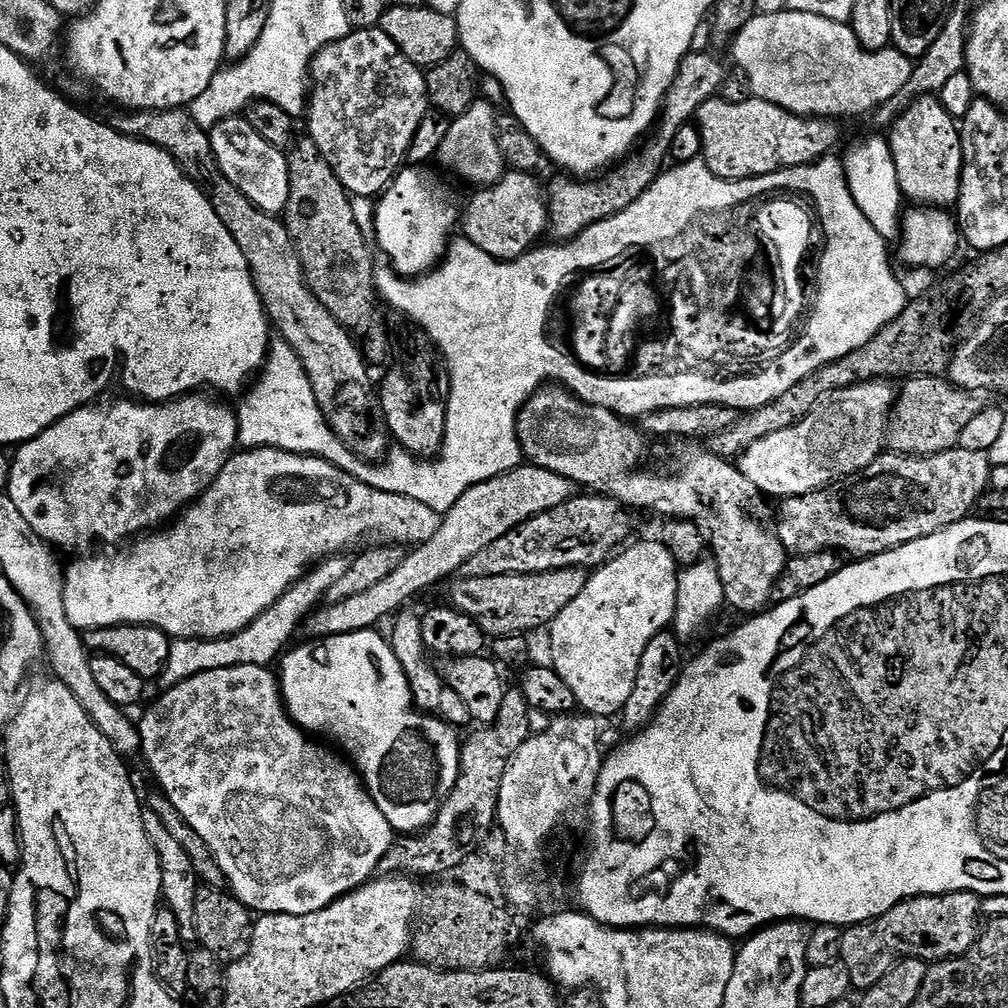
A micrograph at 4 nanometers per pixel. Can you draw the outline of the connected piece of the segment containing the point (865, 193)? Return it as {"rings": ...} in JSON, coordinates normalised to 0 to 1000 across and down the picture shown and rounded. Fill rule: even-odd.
{"rings":[[[861,135],[850,143],[841,147],[841,152],[835,155],[837,176],[841,178],[843,192],[847,200],[851,200],[851,208],[863,216],[863,224],[875,232],[875,236],[882,240],[893,237],[893,223],[895,221],[895,195],[893,182],[891,181],[891,169],[887,165],[885,145],[880,138],[873,135]]]}

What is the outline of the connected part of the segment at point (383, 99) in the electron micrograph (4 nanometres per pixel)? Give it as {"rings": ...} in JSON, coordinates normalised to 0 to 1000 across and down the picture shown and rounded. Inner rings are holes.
{"rings":[[[376,26],[346,32],[343,38],[324,44],[310,60],[308,98],[304,104],[305,134],[315,145],[319,157],[327,161],[327,169],[331,169],[335,181],[349,194],[376,195],[393,178],[393,172],[402,166],[415,124],[426,109],[422,72],[387,42]]]}

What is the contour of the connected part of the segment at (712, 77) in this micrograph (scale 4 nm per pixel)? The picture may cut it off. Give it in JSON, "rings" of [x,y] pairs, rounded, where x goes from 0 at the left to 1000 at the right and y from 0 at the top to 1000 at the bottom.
{"rings":[[[688,50],[677,57],[673,73],[665,89],[659,94],[657,114],[649,130],[630,148],[626,157],[620,158],[614,166],[604,170],[598,177],[564,177],[556,173],[549,181],[548,187],[546,183],[542,193],[547,233],[552,233],[549,235],[553,239],[566,240],[573,232],[577,232],[577,228],[589,224],[589,220],[597,220],[628,202],[660,166],[659,158],[664,158],[669,133],[673,133],[677,125],[688,122],[696,101],[707,98],[715,90],[719,72],[720,64],[718,65],[712,57],[705,56],[702,50]]]}

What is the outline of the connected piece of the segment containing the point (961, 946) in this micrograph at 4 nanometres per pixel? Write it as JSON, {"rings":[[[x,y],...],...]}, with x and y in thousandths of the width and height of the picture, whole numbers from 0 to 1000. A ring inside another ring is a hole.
{"rings":[[[937,885],[934,889],[904,889],[888,897],[879,907],[832,926],[832,955],[841,963],[846,981],[860,982],[892,952],[932,954],[952,948],[974,924],[974,893],[967,885]]]}

